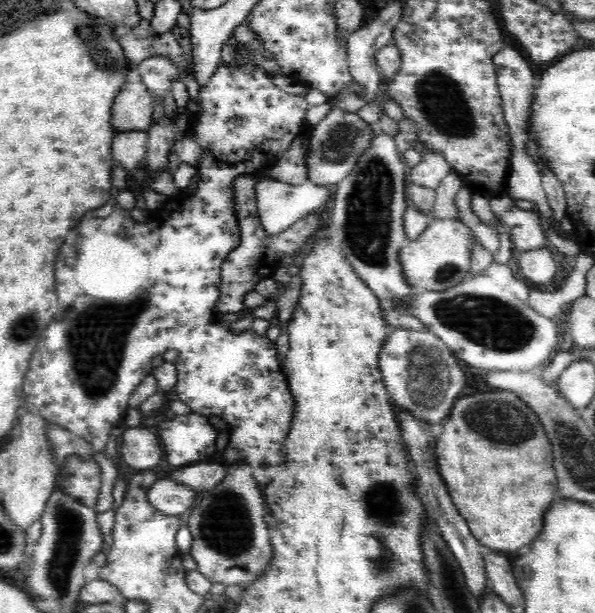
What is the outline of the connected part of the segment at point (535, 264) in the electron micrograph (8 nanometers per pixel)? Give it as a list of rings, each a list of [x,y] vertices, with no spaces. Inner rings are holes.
[[[546,245],[544,248],[530,249],[516,255],[519,274],[532,288],[545,288],[553,283],[557,275],[557,261]]]

